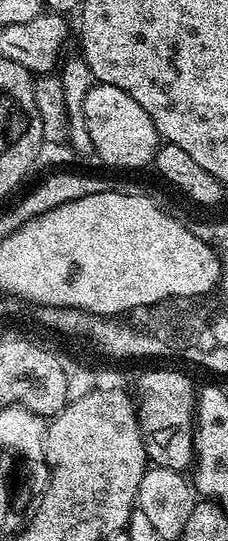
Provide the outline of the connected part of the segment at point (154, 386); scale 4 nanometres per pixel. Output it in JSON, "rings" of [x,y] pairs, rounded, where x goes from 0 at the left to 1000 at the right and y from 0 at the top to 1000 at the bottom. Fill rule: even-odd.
{"rings":[[[649,684],[596,699],[588,741],[614,769],[614,804],[632,810],[632,826],[667,861],[724,861],[750,869],[820,871],[846,860],[842,799],[860,776],[860,732],[868,721],[789,684]]]}

